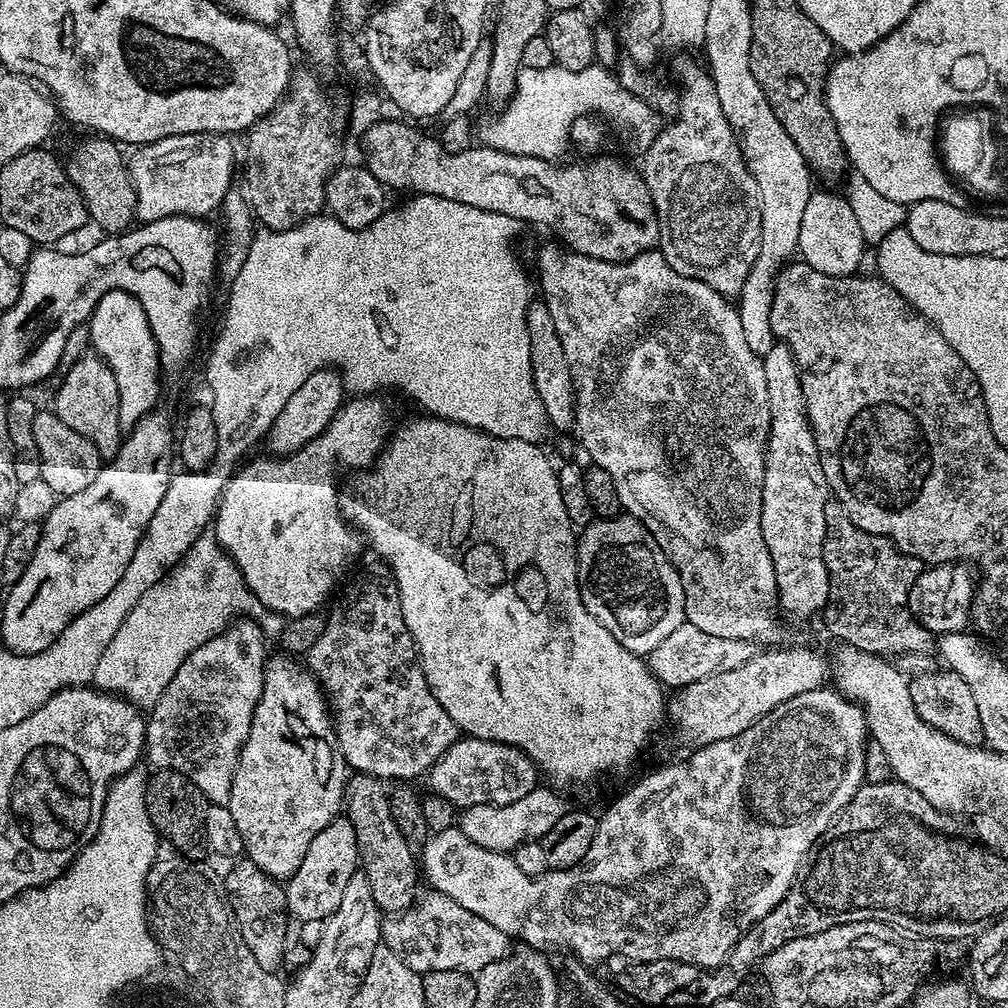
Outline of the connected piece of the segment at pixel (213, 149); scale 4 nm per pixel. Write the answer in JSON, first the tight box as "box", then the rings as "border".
{"box":[127,132,236,224],"border":[[[214,132],[202,134],[178,134],[170,138],[139,145],[133,156],[127,157],[128,173],[136,188],[136,220],[149,224],[171,216],[207,217],[221,207],[224,195],[233,187],[232,175],[236,172],[236,152],[227,135]]]}

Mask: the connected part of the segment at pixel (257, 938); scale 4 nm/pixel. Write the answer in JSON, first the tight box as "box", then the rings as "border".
{"box":[222,858,288,972],"border":[[[241,858],[222,880],[228,904],[240,932],[242,946],[254,954],[258,966],[267,972],[276,972],[284,964],[286,926],[288,925],[288,893],[285,885],[266,874],[254,862]]]}

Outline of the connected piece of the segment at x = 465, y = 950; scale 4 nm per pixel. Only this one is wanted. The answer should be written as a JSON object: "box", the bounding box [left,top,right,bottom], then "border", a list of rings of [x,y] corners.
{"box":[382,890,510,974],"border":[[[428,890],[425,896],[417,895],[404,912],[389,915],[383,921],[382,944],[402,957],[410,970],[421,974],[434,970],[475,974],[510,951],[510,937],[498,926],[490,926],[486,918],[462,910],[454,898],[446,898],[446,894],[435,890]]]}

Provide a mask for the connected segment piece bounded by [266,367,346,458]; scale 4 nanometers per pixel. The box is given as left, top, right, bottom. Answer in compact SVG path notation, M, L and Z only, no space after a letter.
M319 368L282 406L282 414L274 418L274 422L268 430L266 445L273 457L292 456L302 446L306 446L314 438L318 438L330 426L330 422L336 417L336 411L346 402L344 380L335 368Z

